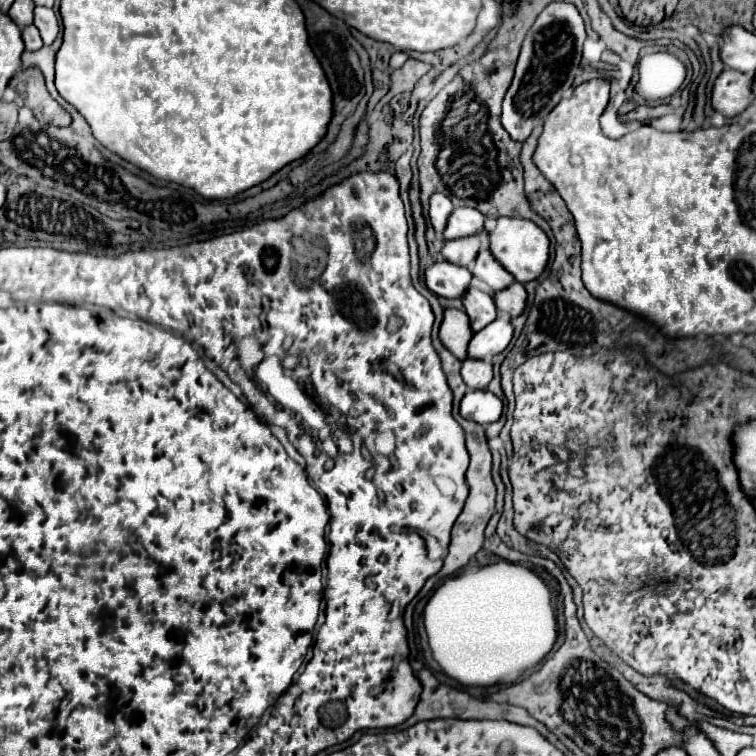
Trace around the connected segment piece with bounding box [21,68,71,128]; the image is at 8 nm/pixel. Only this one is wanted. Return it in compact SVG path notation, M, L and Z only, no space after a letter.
M39 68L23 70L21 80L25 84L25 106L29 106L39 122L47 122L57 128L65 128L71 124L71 116L49 96L45 88L45 80Z

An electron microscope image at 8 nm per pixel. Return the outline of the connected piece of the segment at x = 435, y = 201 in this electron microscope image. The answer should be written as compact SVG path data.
M433 194L433 196L431 196L429 218L431 218L431 224L433 224L437 236L443 234L445 224L447 224L447 220L449 220L451 212L453 212L453 204L451 204L443 194Z

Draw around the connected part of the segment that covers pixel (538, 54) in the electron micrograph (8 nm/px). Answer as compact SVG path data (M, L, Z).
M551 2L535 20L523 42L515 78L503 100L503 128L513 140L527 140L537 122L541 122L571 88L581 62L585 24L573 4Z

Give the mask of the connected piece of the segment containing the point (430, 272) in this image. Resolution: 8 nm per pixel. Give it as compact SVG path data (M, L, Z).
M435 262L425 270L425 284L431 292L443 298L463 298L471 282L471 272L467 268Z

